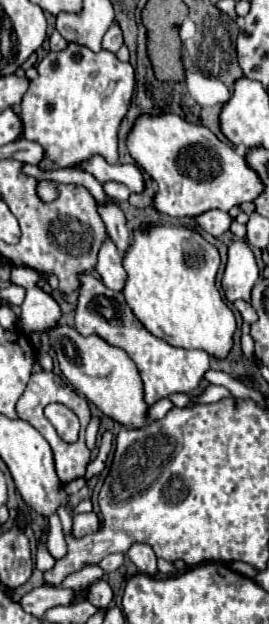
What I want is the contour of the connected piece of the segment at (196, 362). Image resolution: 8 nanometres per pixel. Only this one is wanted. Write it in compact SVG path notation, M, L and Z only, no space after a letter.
M85 272L77 274L79 278L79 300L75 308L75 330L83 336L99 336L107 344L117 346L125 350L131 360L137 364L137 370L143 378L145 388L145 400L149 404L155 404L161 398L169 398L173 392L193 392L203 382L205 372L209 366L209 354L203 350L183 350L175 348L161 338L155 338L137 318L131 314L131 308L127 306L123 292L115 292L107 288L97 276Z

